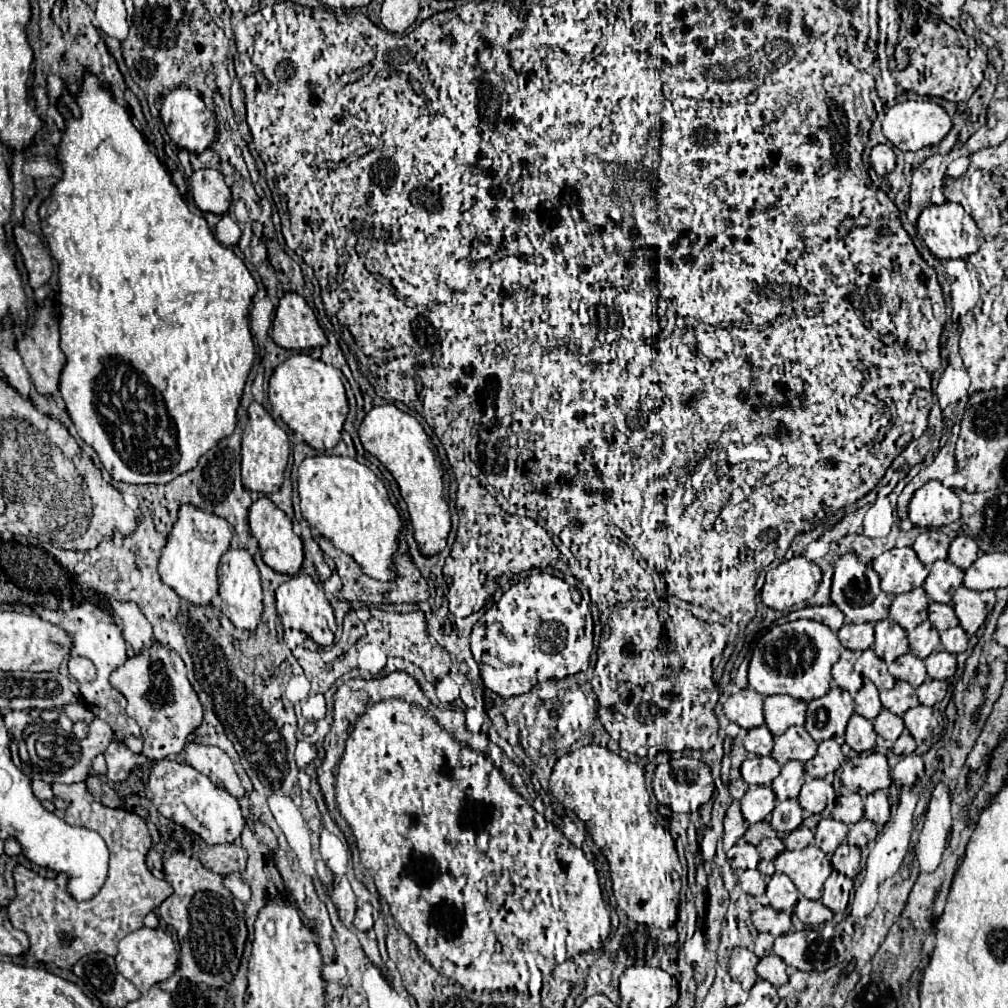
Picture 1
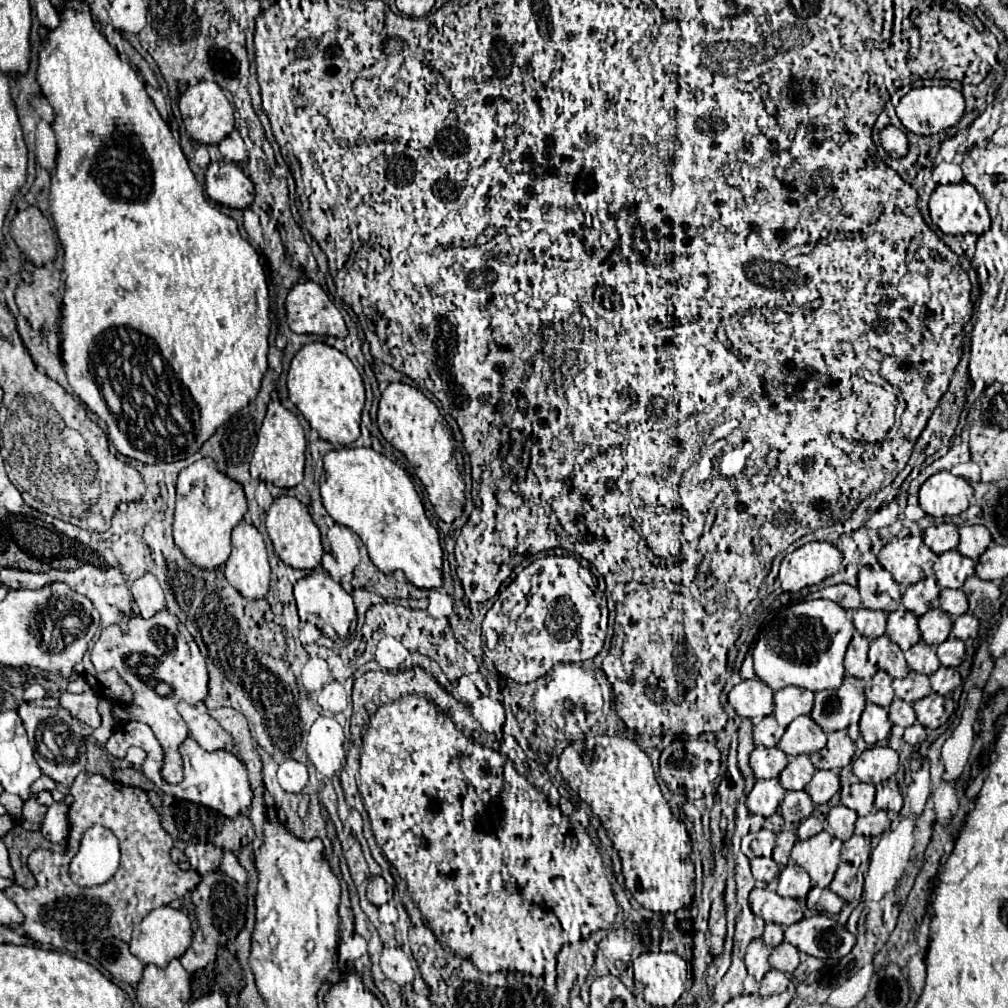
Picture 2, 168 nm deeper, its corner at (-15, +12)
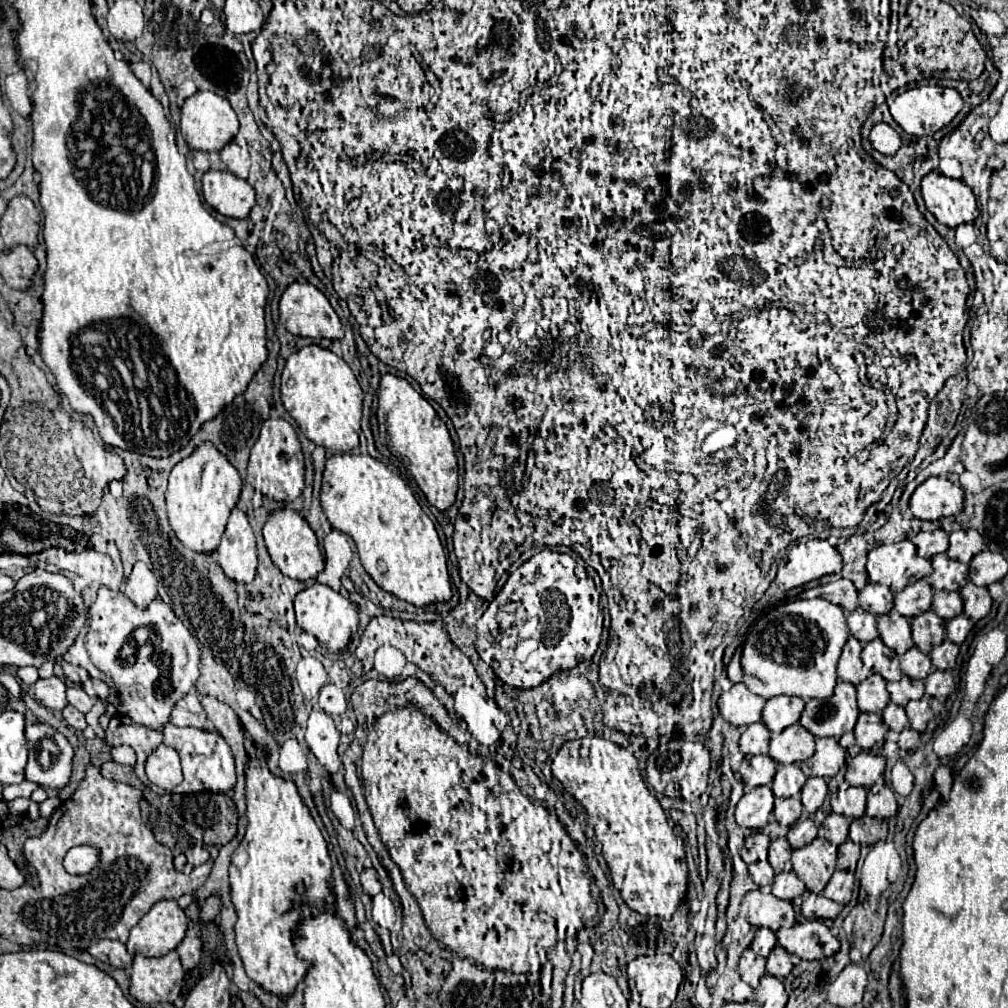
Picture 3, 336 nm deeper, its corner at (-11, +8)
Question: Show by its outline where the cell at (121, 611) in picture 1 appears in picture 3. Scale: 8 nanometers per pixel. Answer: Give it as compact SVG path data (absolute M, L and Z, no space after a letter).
M136 562L132 574L128 576L128 580L126 580L124 586L122 586L122 592L124 592L140 610L146 610L148 604L158 598L156 578L154 578L154 574L148 570L148 566L146 566L144 562Z

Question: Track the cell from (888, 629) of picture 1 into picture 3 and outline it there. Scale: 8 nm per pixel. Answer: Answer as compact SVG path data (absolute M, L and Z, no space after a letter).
M896 610L878 618L878 632L882 642L888 648L892 648L898 656L902 656L906 650L914 646L910 634L910 622L904 616L900 616Z

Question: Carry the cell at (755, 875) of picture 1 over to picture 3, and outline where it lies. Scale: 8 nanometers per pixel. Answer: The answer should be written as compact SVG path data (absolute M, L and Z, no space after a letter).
M767 860L750 864L748 872L752 876L754 884L758 884L760 888L772 884L772 880L774 880L774 870Z

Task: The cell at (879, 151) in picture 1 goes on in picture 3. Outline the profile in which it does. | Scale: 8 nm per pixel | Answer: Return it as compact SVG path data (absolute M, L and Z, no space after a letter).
M880 122L880 124L876 124L876 126L872 128L872 132L870 132L870 142L872 142L872 146L874 146L880 154L886 154L886 156L896 154L896 150L898 150L900 144L902 144L900 134L898 134L894 128L890 128L888 124L884 124L884 122Z

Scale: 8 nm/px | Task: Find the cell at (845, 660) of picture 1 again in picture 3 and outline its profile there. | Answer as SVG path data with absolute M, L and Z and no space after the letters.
M850 634L848 642L842 648L842 656L840 656L840 662L838 662L838 676L844 682L850 682L854 686L870 676L868 668L860 660L860 652L862 652L862 644Z

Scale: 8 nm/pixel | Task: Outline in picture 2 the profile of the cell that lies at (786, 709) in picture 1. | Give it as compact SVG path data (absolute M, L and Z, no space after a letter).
M788 686L774 694L774 712L772 716L778 720L782 728L786 728L794 718L802 714L810 714L814 704L814 694L804 688Z

